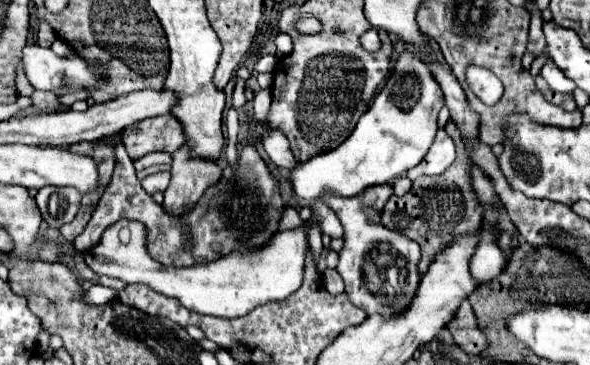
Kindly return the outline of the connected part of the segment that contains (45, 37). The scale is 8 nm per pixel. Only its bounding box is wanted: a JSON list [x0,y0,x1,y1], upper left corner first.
[37,22,56,48]

